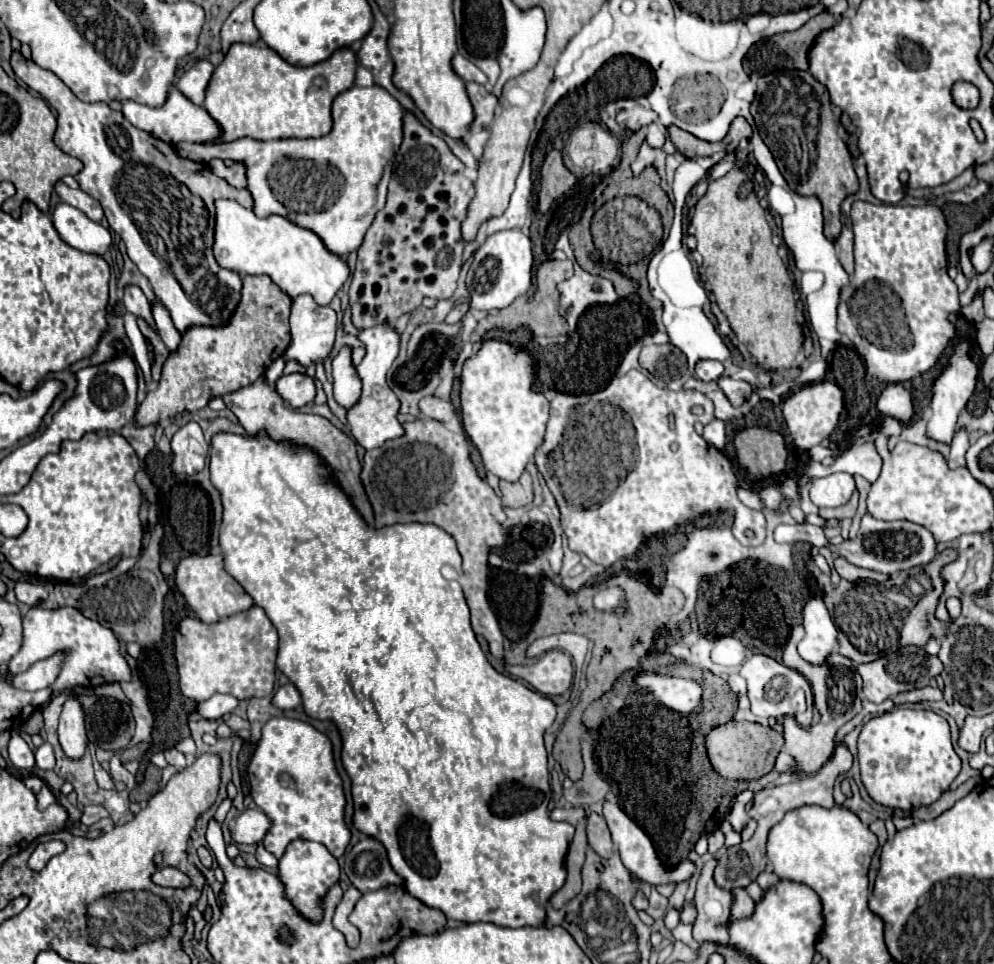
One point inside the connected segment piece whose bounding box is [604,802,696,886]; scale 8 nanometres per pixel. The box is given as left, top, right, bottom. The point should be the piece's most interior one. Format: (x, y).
(638, 855)

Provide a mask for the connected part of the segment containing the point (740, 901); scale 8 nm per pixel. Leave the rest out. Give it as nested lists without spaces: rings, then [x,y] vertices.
[[[736,888],[730,892],[734,896],[730,920],[744,920],[744,918],[752,916],[752,912],[754,912],[754,902],[752,902],[752,898],[748,896],[748,892],[746,892],[744,888]]]

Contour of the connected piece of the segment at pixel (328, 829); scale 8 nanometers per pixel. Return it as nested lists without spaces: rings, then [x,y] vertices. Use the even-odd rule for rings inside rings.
[[[270,718],[262,728],[262,738],[250,760],[250,772],[252,772],[252,792],[250,792],[252,800],[272,820],[272,828],[268,830],[268,834],[262,842],[268,852],[272,852],[276,858],[280,858],[292,840],[304,838],[304,840],[324,844],[328,848],[328,852],[336,858],[340,858],[344,854],[344,850],[350,842],[350,830],[344,824],[342,780],[334,766],[332,744],[322,732],[318,732],[316,728],[312,728],[310,724],[306,724],[302,720]]]

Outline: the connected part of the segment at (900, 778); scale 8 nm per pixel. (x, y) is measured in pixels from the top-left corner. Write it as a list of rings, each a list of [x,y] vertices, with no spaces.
[[[898,706],[868,720],[858,738],[860,778],[870,798],[892,810],[916,810],[936,802],[960,772],[948,722],[932,710]]]

